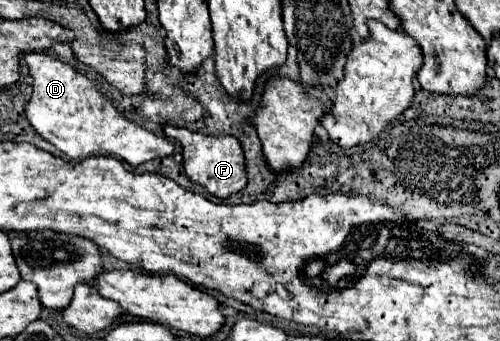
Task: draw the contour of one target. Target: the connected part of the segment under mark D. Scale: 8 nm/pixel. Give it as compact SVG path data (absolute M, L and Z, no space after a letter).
M30 52L24 56L30 76L34 78L34 94L26 106L26 118L34 130L64 152L70 160L80 160L96 154L116 156L130 166L140 166L154 158L164 158L174 152L174 142L138 126L124 118L112 102L96 88L96 84L84 74L76 72L70 64L64 64L48 54Z

